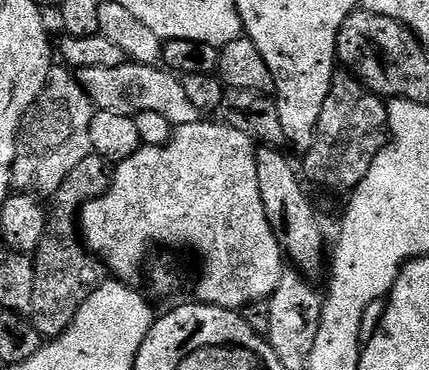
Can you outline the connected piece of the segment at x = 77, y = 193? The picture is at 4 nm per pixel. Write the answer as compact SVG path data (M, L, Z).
M93 154L82 158L82 162L78 162L78 166L70 170L70 174L66 174L66 182L62 182L56 195L51 197L50 207L47 209L48 225L44 237L36 247L32 262L34 278L31 322L41 339L53 340L64 333L74 322L80 304L86 302L86 298L90 298L90 294L94 294L96 287L106 279L103 260L92 255L78 235L76 215L81 205L104 193L109 183L109 161Z

